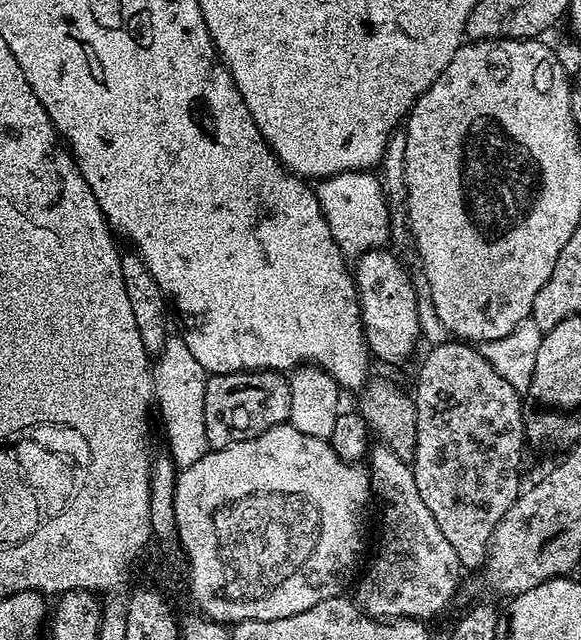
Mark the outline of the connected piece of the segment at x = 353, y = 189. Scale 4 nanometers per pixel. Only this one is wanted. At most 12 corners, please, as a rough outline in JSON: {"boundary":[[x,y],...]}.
{"boundary":[[339,172],[315,189],[342,254],[390,241],[376,173]]}

